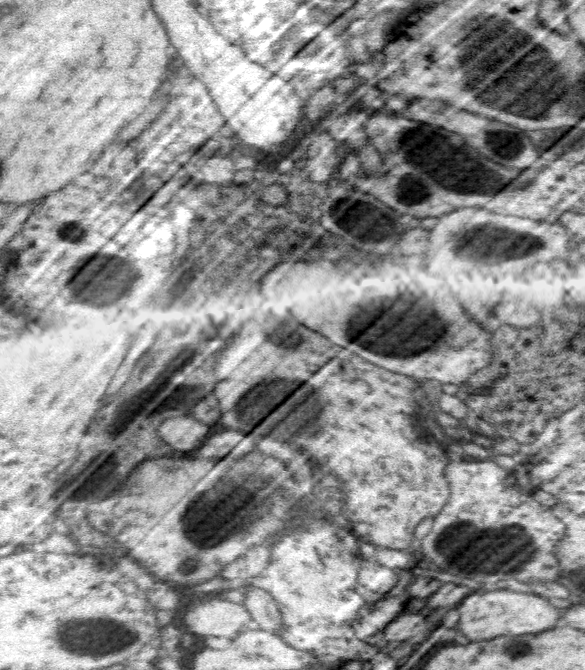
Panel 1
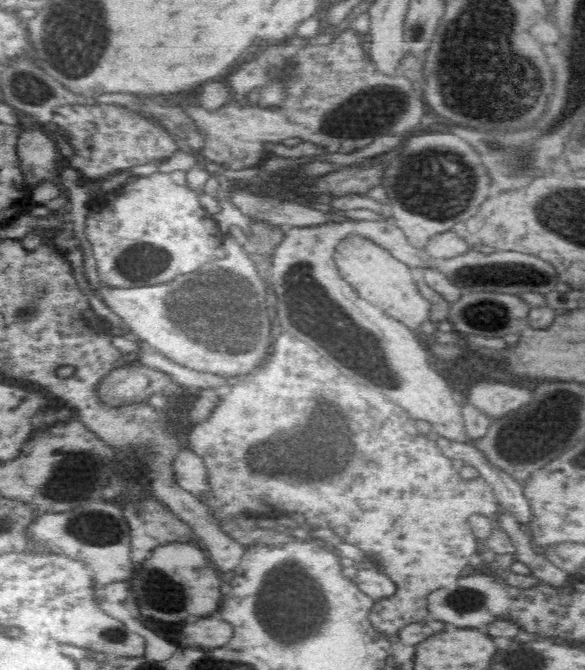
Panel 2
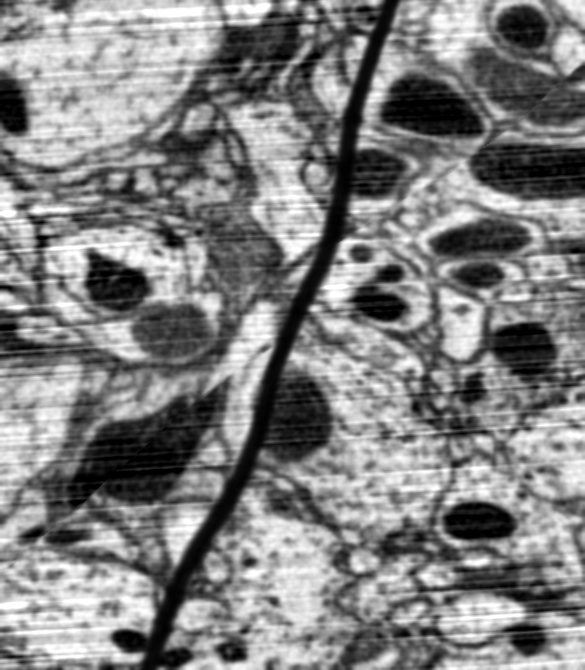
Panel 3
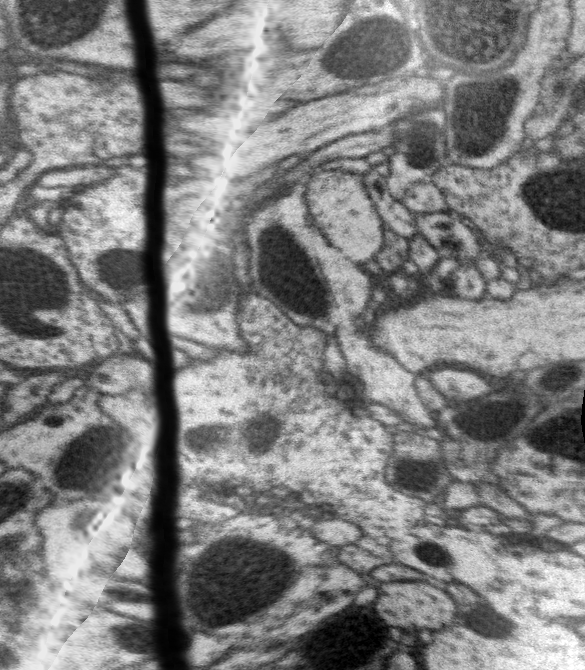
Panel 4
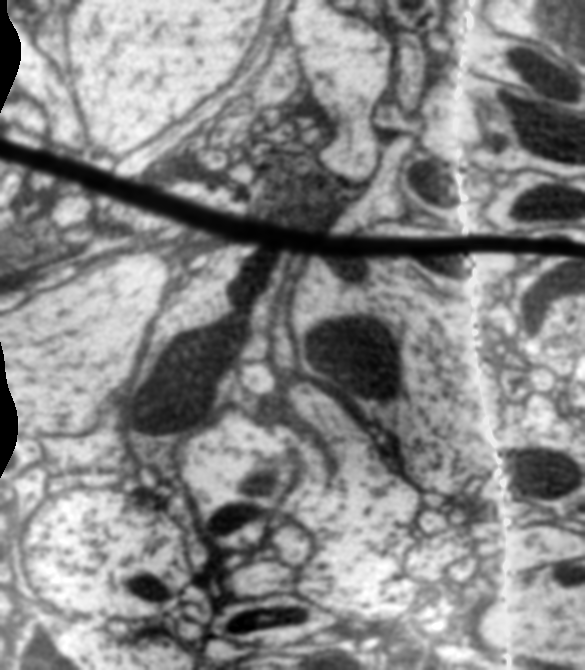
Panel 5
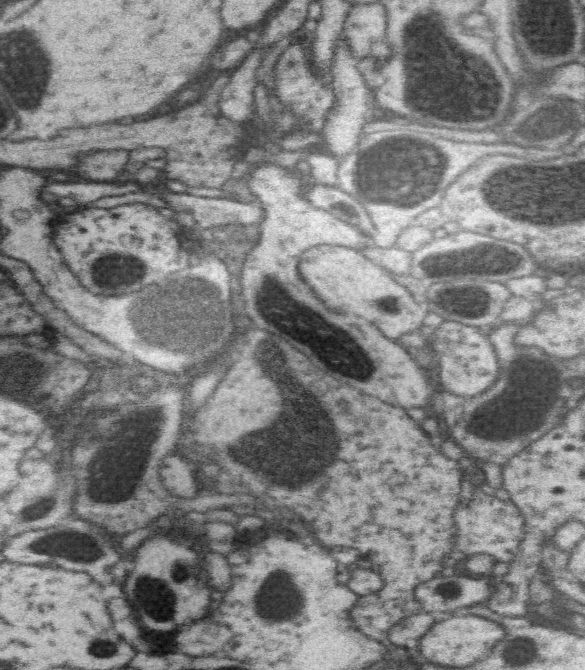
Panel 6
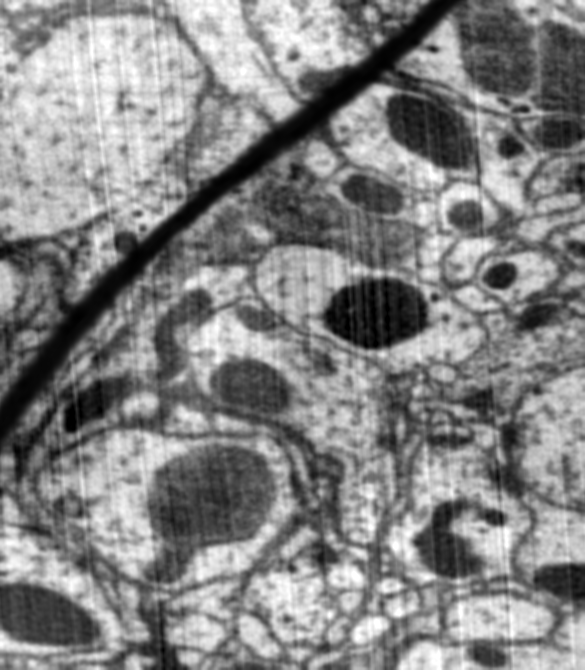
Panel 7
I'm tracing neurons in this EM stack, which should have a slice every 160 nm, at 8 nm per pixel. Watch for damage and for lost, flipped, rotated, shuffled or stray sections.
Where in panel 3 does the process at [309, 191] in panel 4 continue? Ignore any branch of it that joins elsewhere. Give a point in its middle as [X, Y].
[348, 273]

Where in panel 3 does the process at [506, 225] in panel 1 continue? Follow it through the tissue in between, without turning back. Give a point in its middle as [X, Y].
[467, 231]

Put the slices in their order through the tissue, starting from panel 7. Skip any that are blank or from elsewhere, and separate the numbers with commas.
7, 1, 5, 3, 6, 2, 4

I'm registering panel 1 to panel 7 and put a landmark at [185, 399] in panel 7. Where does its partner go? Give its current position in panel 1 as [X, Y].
[213, 413]

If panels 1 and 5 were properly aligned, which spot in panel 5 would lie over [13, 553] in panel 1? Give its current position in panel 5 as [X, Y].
[75, 486]

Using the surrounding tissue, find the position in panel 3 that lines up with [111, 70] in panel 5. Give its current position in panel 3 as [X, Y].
[20, 125]

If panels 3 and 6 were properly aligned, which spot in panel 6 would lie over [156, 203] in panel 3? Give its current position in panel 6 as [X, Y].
[160, 185]

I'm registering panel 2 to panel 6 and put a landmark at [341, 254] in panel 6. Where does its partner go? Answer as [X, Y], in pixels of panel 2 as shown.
[372, 256]

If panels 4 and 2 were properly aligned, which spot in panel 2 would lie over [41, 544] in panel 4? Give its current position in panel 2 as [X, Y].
[61, 552]

